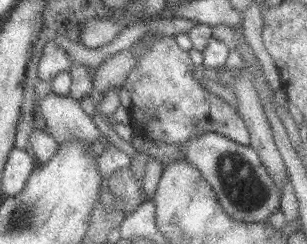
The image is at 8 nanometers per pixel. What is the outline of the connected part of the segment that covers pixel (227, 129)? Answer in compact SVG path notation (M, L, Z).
M145 33L141 53L129 69L121 88L128 92L133 108L151 116L148 139L161 143L183 144L203 133L216 133L235 143L247 145L247 133L241 116L219 97L208 93L191 76L193 64L186 51L179 49L173 37Z

